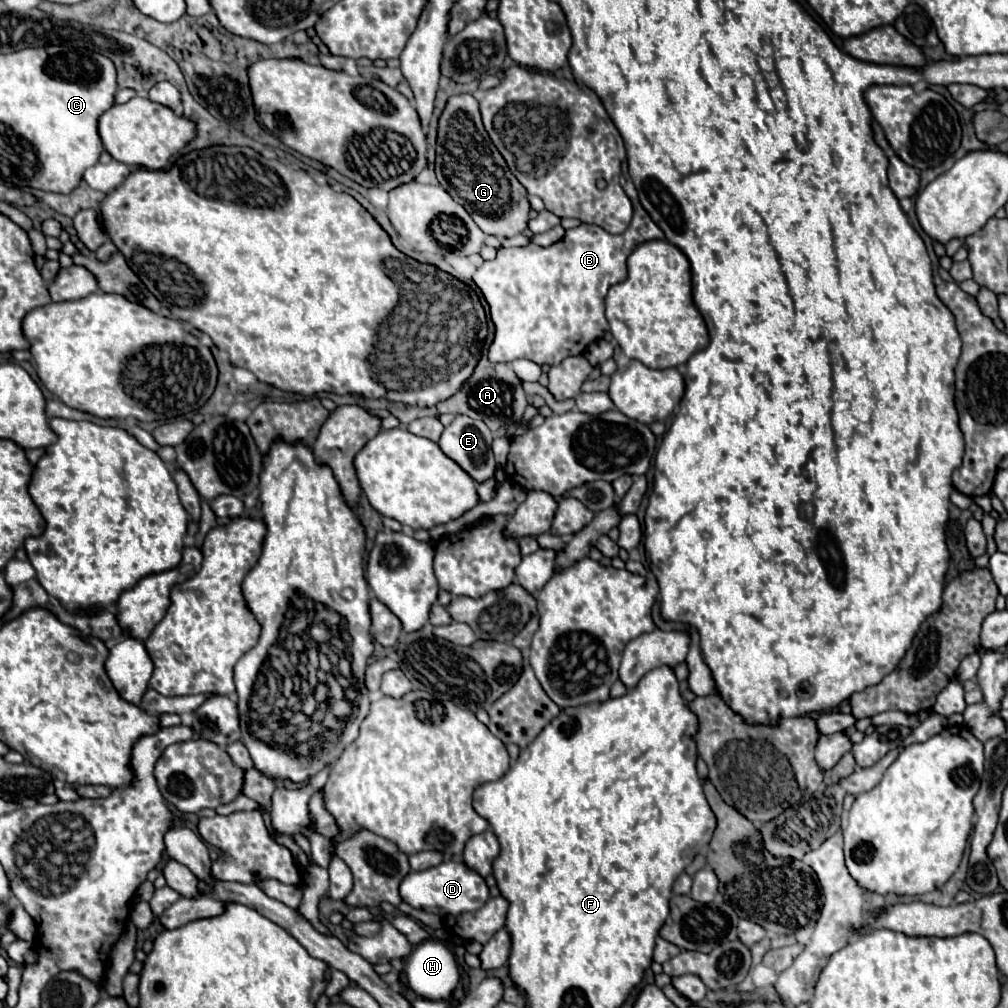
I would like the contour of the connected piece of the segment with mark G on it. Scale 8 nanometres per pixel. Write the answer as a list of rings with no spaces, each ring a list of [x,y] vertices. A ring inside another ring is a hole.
[[[453,95],[439,117],[435,171],[441,187],[473,217],[477,227],[495,237],[515,237],[527,229],[527,189],[509,171],[505,159],[483,129],[479,103],[473,95]]]

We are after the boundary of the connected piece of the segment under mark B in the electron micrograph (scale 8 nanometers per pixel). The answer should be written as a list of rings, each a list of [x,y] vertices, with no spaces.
[[[625,185],[629,199],[633,199],[633,219],[631,225],[623,235],[611,235],[597,225],[579,225],[569,229],[565,237],[543,249],[535,243],[527,247],[513,247],[513,249],[499,249],[493,261],[485,261],[473,275],[473,281],[485,295],[491,307],[491,319],[495,323],[495,339],[489,347],[489,361],[503,361],[511,363],[515,359],[529,359],[539,365],[557,365],[569,355],[583,355],[587,345],[601,339],[603,333],[609,329],[605,319],[605,295],[611,285],[623,281],[627,277],[625,261],[629,253],[653,239],[663,239],[663,231],[651,221],[647,211],[641,207],[637,199],[637,191],[633,185]]]

